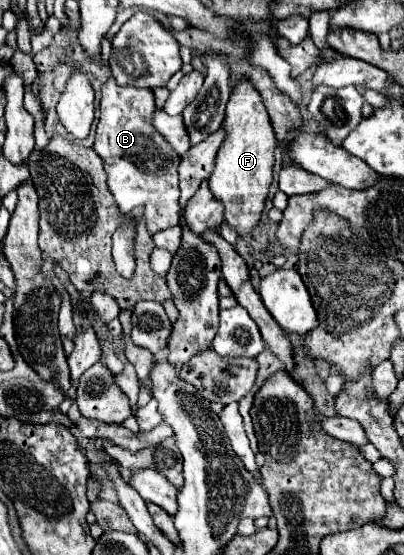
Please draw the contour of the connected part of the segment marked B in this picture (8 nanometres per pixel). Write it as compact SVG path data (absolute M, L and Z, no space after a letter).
M110 77L102 85L102 101L100 101L100 121L96 129L96 141L94 141L94 151L100 155L104 161L104 169L108 173L108 187L120 207L122 213L132 215L134 211L142 211L148 223L150 233L158 233L162 229L180 225L180 205L178 199L174 203L174 193L180 197L178 189L178 163L180 157L176 151L154 131L152 127L152 115L156 111L154 105L154 93L150 89L136 89L136 87L120 87L114 77Z

